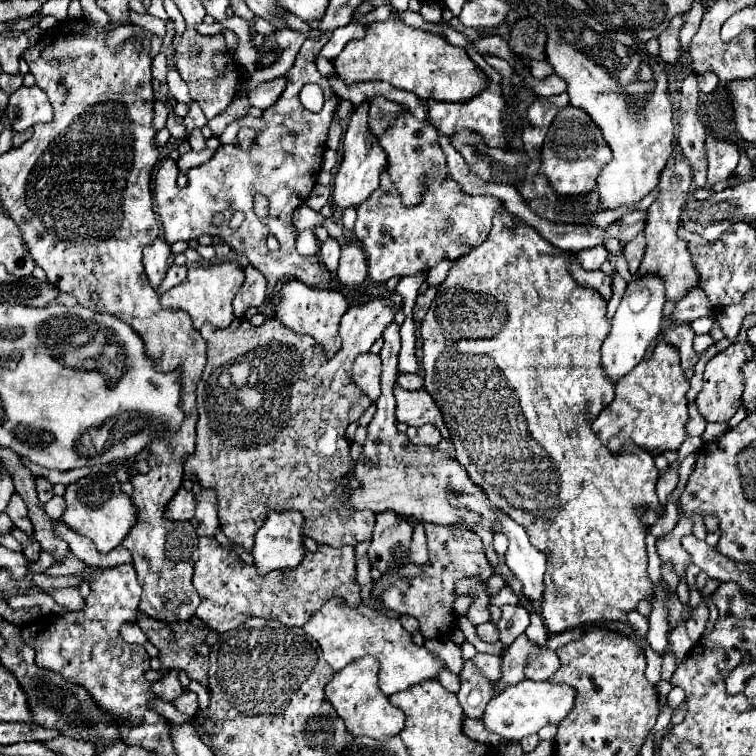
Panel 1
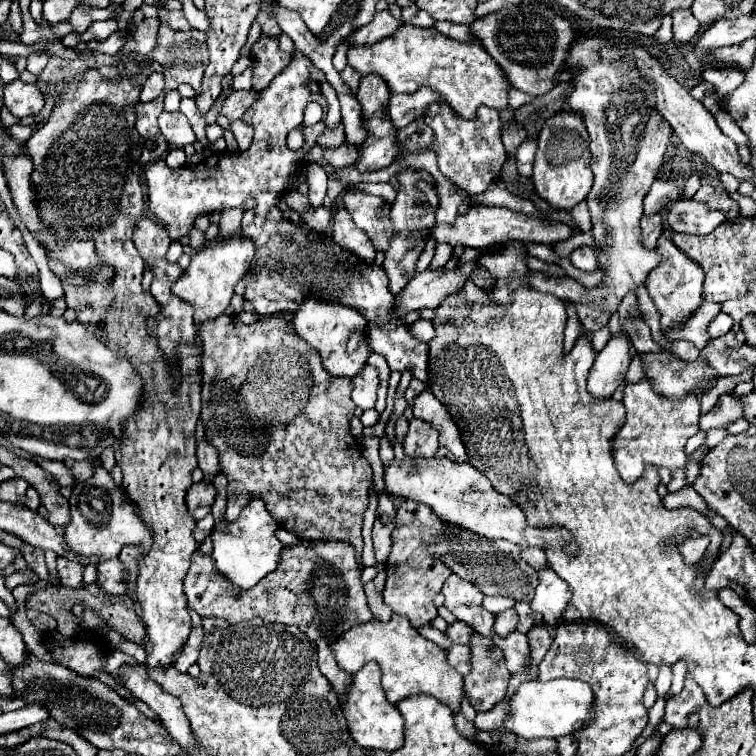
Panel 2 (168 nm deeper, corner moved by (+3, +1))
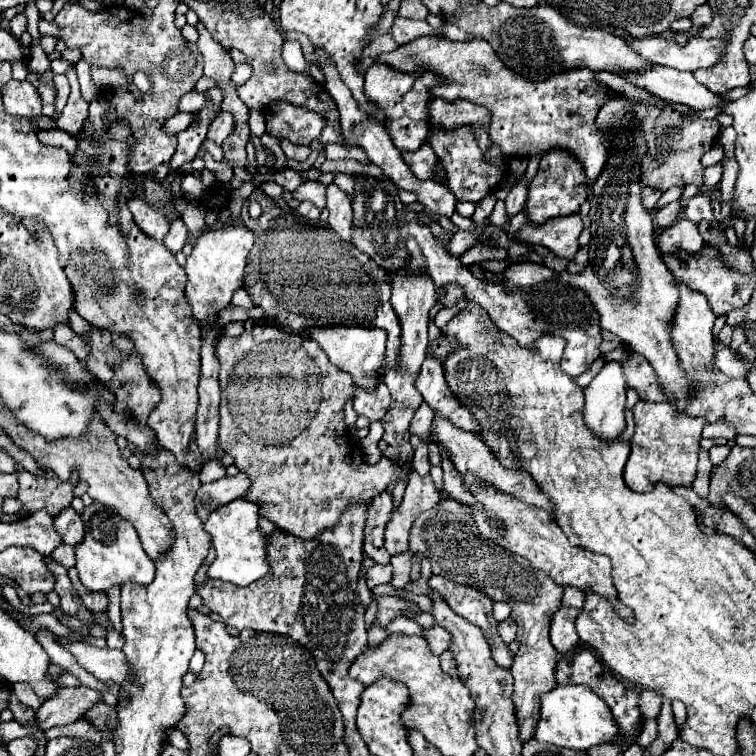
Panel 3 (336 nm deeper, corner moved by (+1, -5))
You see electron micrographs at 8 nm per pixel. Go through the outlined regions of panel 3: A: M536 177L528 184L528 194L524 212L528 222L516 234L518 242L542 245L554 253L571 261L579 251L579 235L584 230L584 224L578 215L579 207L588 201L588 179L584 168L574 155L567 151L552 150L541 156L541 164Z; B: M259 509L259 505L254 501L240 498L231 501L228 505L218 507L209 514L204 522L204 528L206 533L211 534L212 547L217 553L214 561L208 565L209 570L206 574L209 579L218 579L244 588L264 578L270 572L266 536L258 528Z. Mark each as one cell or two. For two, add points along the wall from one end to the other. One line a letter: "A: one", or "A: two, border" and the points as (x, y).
A: two, border (576, 213), (549, 218), (542, 224), (533, 225), (527, 222)
B: one

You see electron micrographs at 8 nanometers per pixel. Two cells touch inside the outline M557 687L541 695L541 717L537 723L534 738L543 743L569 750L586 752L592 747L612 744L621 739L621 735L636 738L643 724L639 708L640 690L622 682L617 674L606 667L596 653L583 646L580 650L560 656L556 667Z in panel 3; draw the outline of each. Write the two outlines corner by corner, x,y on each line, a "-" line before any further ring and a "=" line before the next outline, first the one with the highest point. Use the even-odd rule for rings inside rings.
583,646
576,652
560,656
556,667
556,681
559,685
585,684
589,686
595,694
604,699
605,703
608,703
613,717
620,726
621,735
633,736
634,738
638,736
639,727
643,724
639,708
640,690
622,682
621,678
611,672
590,648
=
585,684
559,685
541,695
541,717
534,738
569,750
586,752
592,747
612,744
621,739
620,726
608,703

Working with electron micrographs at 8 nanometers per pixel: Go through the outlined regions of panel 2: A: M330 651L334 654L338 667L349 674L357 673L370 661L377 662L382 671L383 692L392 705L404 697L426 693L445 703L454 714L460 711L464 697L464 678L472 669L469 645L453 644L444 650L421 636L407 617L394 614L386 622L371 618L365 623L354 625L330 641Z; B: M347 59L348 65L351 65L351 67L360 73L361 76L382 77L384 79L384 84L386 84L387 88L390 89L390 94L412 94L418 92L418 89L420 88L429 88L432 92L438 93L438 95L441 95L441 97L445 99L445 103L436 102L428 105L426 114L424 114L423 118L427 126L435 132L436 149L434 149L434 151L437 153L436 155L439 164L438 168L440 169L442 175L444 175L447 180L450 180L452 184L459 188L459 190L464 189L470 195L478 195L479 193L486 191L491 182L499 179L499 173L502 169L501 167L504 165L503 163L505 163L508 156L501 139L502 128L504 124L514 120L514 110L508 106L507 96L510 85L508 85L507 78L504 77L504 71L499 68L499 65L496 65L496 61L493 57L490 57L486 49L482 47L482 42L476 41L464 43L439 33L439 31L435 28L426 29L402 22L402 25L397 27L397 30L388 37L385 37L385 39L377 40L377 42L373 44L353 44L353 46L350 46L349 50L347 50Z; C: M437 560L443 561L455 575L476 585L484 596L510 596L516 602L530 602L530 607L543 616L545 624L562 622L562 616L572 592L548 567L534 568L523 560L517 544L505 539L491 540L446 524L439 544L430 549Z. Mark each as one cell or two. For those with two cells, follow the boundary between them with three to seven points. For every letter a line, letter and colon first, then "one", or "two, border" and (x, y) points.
A: two, border (445, 650), (448, 662), (464, 677)
B: two, border (447, 102), (453, 111), (466, 118), (473, 117), (481, 104), (494, 107), (504, 123)
C: two, border (537, 569), (537, 584), (530, 602)

